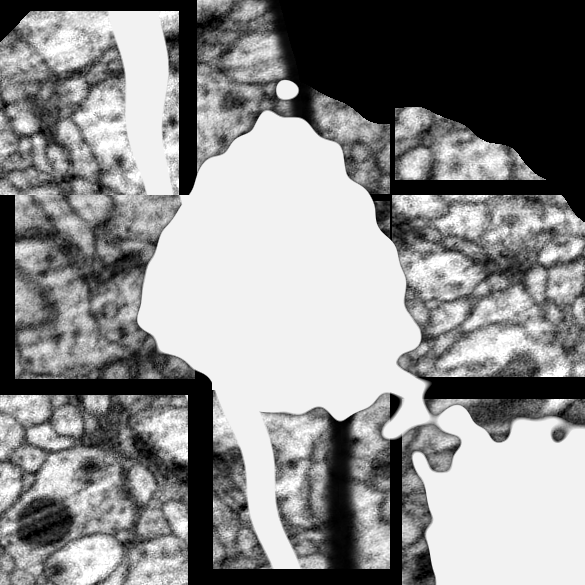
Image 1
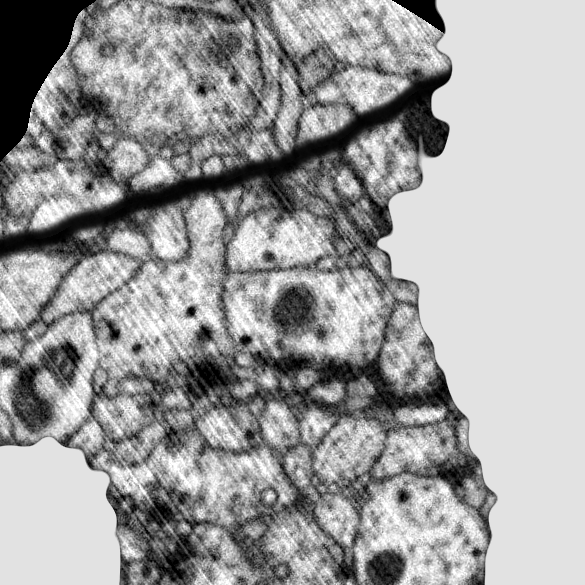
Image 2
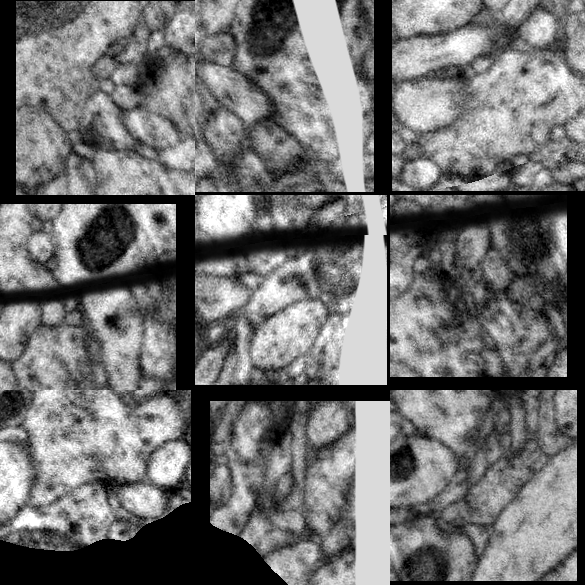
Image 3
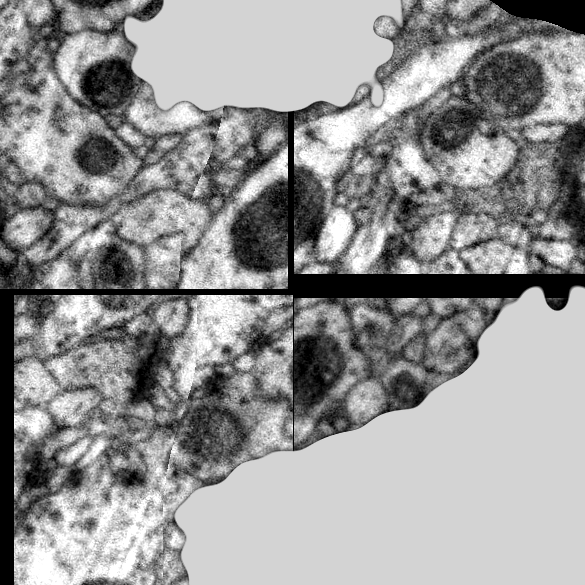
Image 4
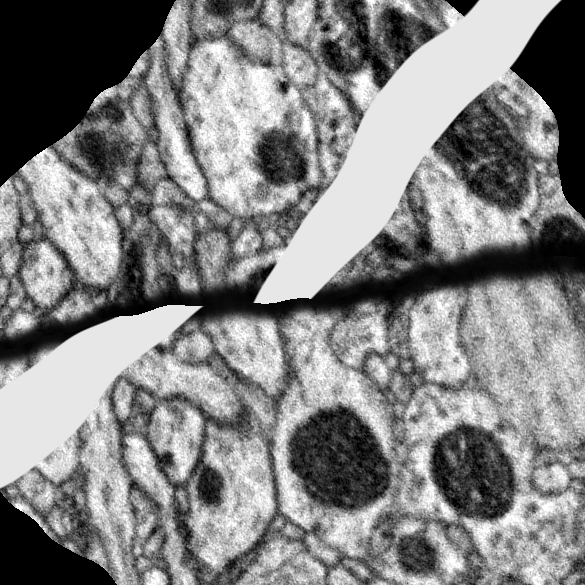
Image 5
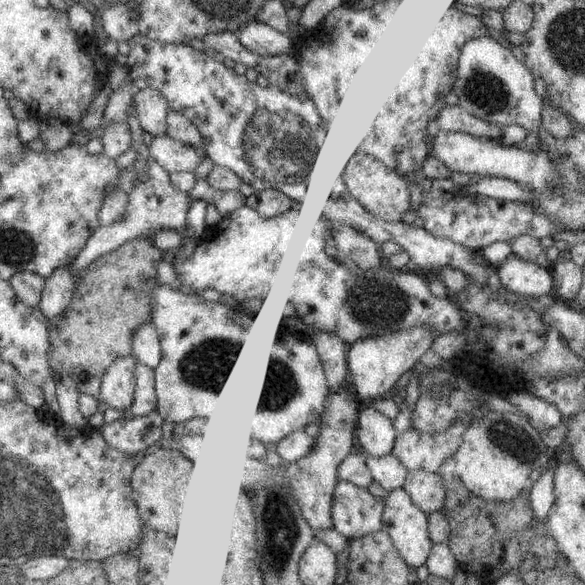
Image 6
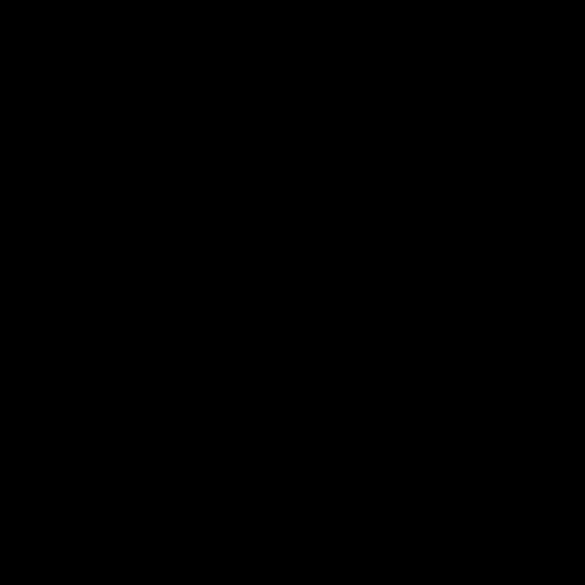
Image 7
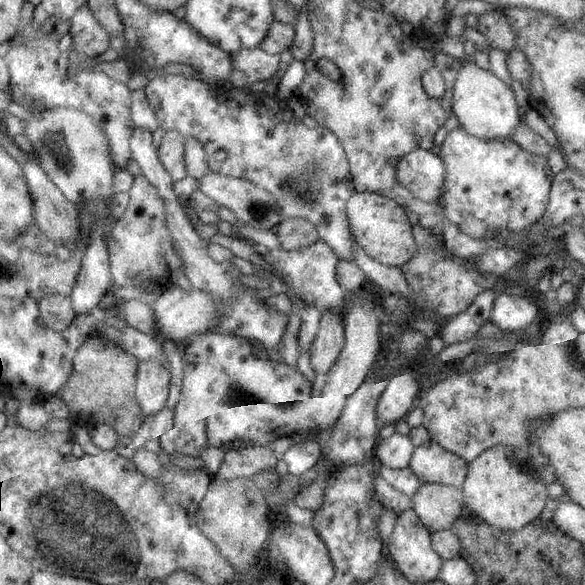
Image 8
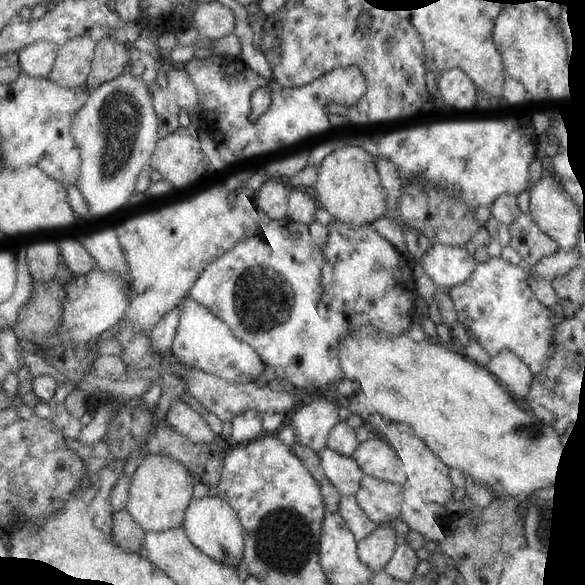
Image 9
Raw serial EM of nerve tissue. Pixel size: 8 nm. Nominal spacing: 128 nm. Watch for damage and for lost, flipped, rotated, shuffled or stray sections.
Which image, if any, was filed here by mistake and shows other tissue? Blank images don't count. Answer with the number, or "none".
5

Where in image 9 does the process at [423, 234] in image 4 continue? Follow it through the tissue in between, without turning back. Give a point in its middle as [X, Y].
[375, 459]

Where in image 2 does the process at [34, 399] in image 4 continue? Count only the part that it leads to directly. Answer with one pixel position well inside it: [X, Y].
[119, 417]

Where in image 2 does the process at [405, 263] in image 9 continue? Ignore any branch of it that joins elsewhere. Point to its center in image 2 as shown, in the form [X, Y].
[419, 361]

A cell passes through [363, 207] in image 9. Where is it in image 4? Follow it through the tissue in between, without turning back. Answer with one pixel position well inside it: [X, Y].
[163, 212]

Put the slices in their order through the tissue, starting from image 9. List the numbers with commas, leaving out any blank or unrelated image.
9, 2, 1, 8, 3, 6, 4

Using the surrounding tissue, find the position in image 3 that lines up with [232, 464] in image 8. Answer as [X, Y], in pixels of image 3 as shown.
[79, 167]

